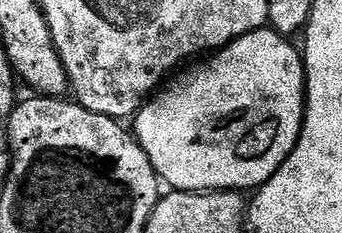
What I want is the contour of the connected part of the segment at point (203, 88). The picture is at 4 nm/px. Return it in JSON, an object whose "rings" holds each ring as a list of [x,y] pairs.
{"rings":[[[270,28],[254,30],[237,40],[230,42],[228,46],[221,50],[214,51],[200,66],[195,66],[192,70],[184,69],[175,86],[168,85],[160,89],[150,100],[144,101],[139,113],[134,115],[133,133],[139,139],[141,148],[149,156],[153,168],[159,174],[164,183],[168,182],[171,190],[194,190],[196,192],[210,192],[213,190],[233,190],[236,192],[251,192],[260,186],[264,186],[272,176],[285,164],[285,160],[293,152],[293,148],[299,139],[299,133],[303,127],[303,111],[305,109],[305,99],[307,97],[307,73],[303,71],[303,56],[298,45],[295,46],[290,37],[278,34]]]}

